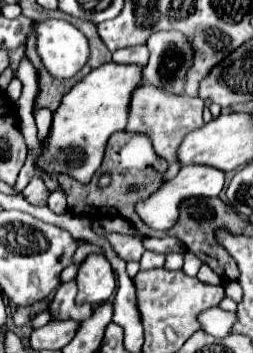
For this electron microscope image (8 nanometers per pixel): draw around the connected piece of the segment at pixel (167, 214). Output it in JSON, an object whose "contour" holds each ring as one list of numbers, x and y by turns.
{"contour":[[191,164,187,168,181,168,179,174,173,180,163,182,163,186,159,190,155,190,149,198,139,200,135,204,135,212,139,214,139,218,153,230,169,230,177,224,179,220,179,206,183,200,193,198,193,196,205,196,205,198,215,198,219,196,221,188,225,184,225,174,219,172,217,168,205,168,199,164]]}

